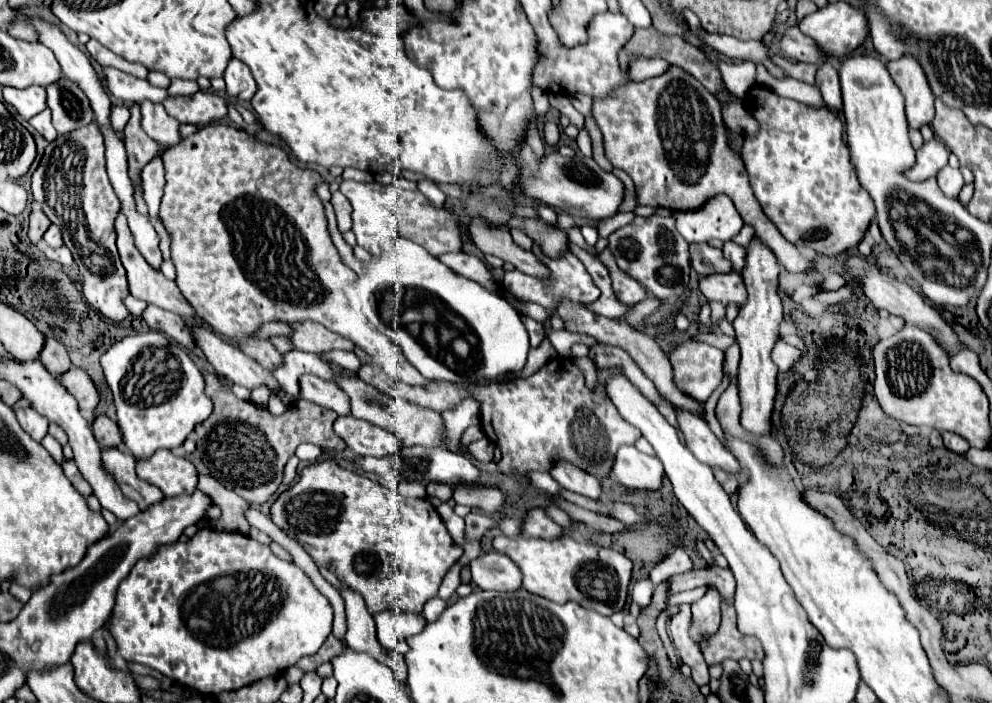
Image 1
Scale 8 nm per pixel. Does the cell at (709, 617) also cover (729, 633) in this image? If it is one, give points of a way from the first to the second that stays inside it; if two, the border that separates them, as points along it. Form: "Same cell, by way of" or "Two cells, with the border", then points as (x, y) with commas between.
Two cells, with the border (699, 644), (705, 636), (714, 634), (719, 629), (721, 621), (720, 605), (722, 604), (723, 600)

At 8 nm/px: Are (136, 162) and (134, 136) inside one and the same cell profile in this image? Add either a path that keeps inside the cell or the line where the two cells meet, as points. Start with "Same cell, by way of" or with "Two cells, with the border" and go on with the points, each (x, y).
Same cell, by way of (131, 161)

